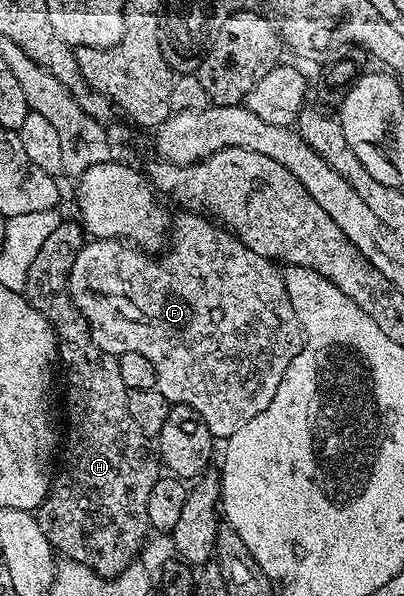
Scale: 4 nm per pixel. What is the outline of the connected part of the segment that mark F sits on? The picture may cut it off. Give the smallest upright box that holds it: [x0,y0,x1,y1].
[68,212,306,440]

